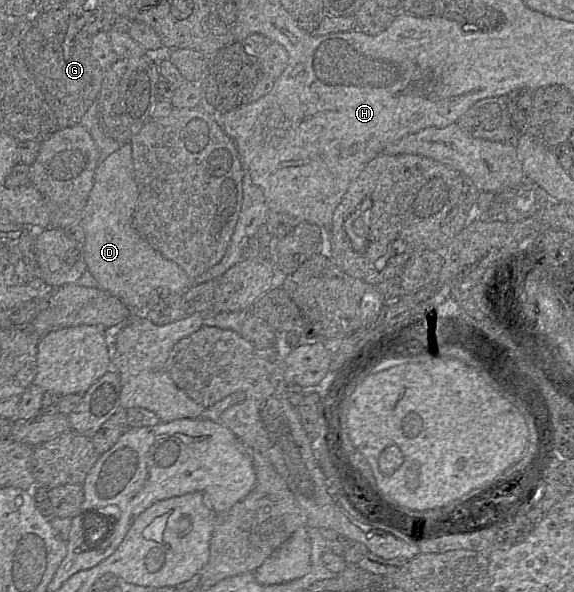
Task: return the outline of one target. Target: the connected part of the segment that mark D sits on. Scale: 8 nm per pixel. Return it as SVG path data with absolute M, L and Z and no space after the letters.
M130 143L121 144L116 151L99 162L80 220L86 234L82 252L87 270L98 282L98 288L125 304L131 318L145 316L148 299L154 289L163 287L171 294L183 294L193 285L193 279L177 263L155 250L135 229L133 213L138 194L132 146Z

